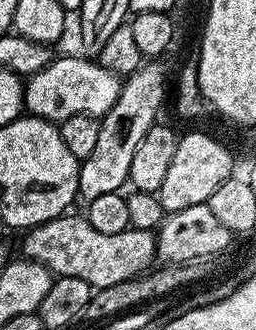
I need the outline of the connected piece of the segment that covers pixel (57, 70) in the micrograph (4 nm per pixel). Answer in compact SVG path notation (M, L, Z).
M85 56L80 57L56 57L41 72L26 79L23 87L23 104L28 115L58 124L69 116L78 114L91 114L94 118L100 119L113 108L121 87L120 75L101 68L98 61Z

